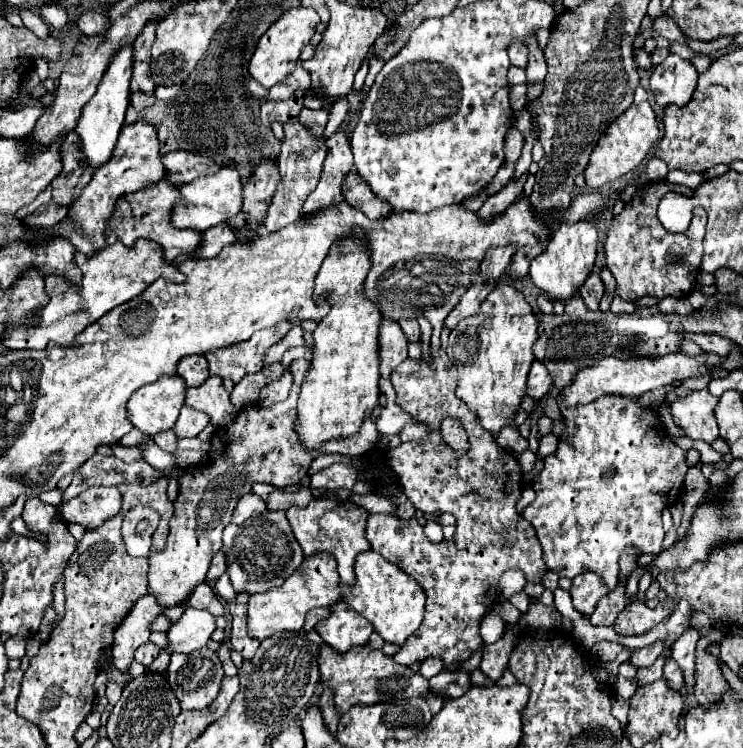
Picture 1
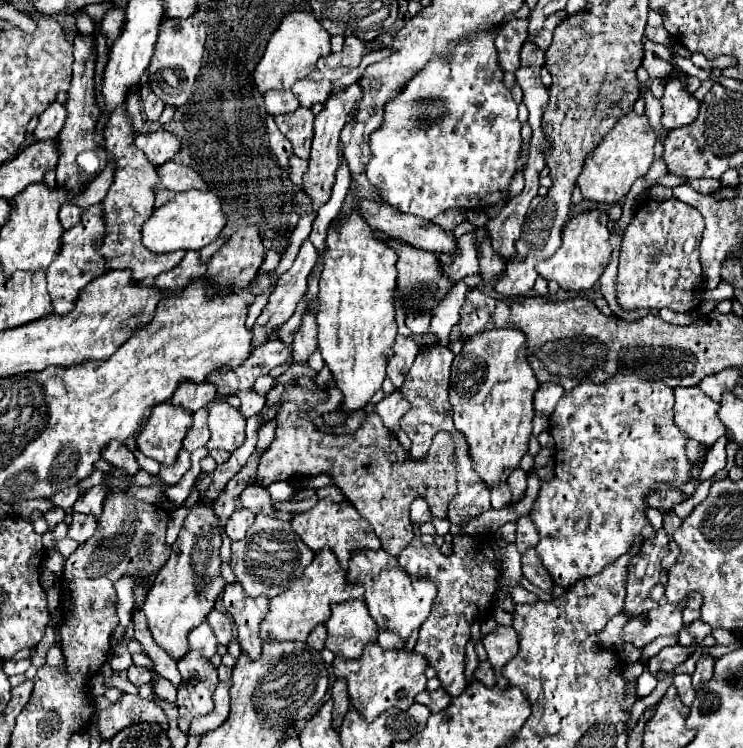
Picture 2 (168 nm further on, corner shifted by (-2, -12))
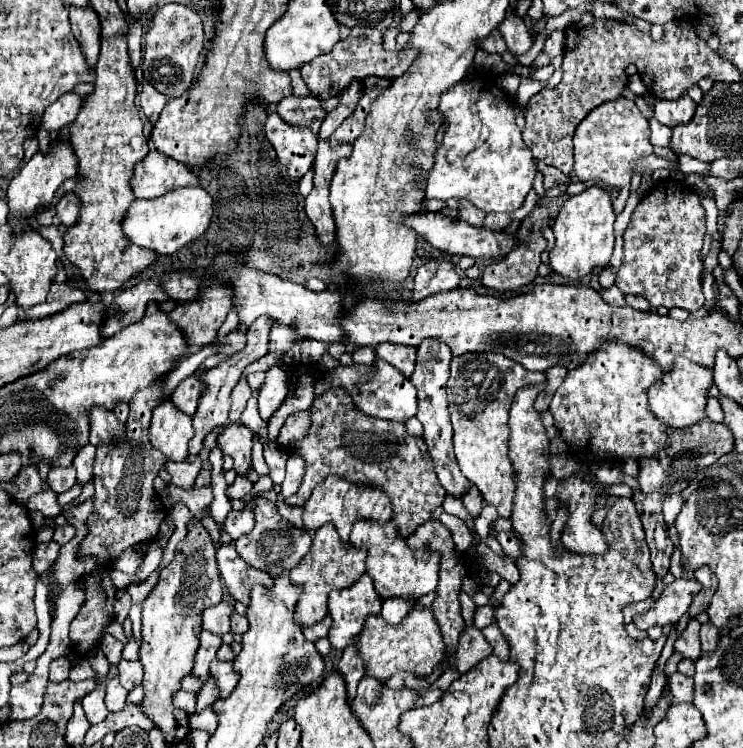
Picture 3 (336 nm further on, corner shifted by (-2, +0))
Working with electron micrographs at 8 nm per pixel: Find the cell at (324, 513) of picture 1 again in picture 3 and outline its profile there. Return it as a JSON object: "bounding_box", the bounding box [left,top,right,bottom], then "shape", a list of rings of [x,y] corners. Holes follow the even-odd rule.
{"bounding_box":[303,476,391,542],"shape":[[[329,476],[311,492],[309,500],[303,506],[303,528],[307,532],[317,532],[325,522],[331,522],[337,528],[341,542],[349,540],[355,520],[367,520],[367,522],[377,522],[377,524],[389,522],[391,520],[389,498],[377,488],[359,486],[347,480],[339,480],[339,476]]]}

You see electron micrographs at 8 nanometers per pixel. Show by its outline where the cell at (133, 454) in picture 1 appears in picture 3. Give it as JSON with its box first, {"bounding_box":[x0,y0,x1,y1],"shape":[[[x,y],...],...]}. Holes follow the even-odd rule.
{"bounding_box":[91,406,125,446],"shape":[[[97,406],[91,410],[91,444],[99,446],[101,442],[113,442],[125,438],[125,426],[117,420],[113,412]]]}

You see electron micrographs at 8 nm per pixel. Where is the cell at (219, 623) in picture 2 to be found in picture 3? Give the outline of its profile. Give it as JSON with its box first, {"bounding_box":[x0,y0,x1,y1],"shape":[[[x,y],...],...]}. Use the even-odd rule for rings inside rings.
{"bounding_box":[231,612,249,634],"shape":[[[233,612],[233,616],[231,616],[231,632],[243,634],[243,632],[247,632],[247,628],[249,628],[247,618],[245,618],[245,616],[241,616],[239,612]]]}

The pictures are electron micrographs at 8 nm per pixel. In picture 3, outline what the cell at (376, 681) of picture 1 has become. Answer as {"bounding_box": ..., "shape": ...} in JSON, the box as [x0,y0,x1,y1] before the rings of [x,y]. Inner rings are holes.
{"bounding_box":[355,608,445,684],"shape":[[[427,608],[413,610],[397,626],[383,622],[381,616],[369,616],[369,618],[375,618],[379,622],[365,624],[361,636],[355,640],[355,648],[361,656],[361,660],[365,662],[365,674],[379,680],[381,684],[385,684],[397,672],[413,672],[413,674],[425,678],[433,672],[437,662],[443,660],[445,644],[441,638],[441,630],[439,630],[433,614]]]}

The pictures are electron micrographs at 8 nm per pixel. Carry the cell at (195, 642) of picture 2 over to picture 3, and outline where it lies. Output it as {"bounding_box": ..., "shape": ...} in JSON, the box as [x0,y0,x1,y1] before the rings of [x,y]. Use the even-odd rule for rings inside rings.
{"bounding_box":[203,602,233,636],"shape":[[[219,602],[217,606],[211,606],[203,612],[203,630],[213,632],[215,636],[223,636],[229,632],[229,616],[233,612],[233,606]]]}

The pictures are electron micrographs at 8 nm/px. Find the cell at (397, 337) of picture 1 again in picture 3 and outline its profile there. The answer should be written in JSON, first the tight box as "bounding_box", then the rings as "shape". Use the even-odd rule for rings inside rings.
{"bounding_box":[375,344,417,376],"shape":[[[379,344],[375,348],[375,352],[381,360],[389,362],[397,370],[401,370],[405,376],[411,376],[413,368],[415,368],[417,348],[409,348],[409,346],[403,346],[403,344]]]}

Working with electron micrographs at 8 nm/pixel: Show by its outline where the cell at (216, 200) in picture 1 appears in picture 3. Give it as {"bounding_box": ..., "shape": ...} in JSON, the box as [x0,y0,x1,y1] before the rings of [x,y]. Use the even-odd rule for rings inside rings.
{"bounding_box":[123,186,213,254],"shape":[[[201,186],[177,188],[165,196],[153,200],[135,200],[125,214],[123,232],[125,236],[143,248],[149,248],[157,254],[173,254],[189,242],[205,234],[213,218],[213,198]]]}

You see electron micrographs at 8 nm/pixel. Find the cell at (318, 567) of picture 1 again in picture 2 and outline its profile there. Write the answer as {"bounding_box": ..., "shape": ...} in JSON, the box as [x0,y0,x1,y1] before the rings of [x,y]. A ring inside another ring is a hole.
{"bounding_box":[261,548,363,642],"shape":[[[323,548],[315,554],[313,562],[305,568],[301,578],[297,578],[291,588],[287,588],[281,596],[271,598],[269,612],[261,624],[261,638],[267,640],[299,640],[305,642],[311,630],[317,624],[325,624],[331,616],[331,604],[347,602],[351,598],[359,598],[363,594],[361,584],[349,582],[347,572],[339,566],[331,548]]]}

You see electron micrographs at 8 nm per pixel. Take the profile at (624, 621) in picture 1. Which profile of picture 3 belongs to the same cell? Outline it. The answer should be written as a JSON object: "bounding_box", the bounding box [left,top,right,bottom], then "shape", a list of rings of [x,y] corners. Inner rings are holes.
{"bounding_box":[633,578,701,630],"shape":[[[675,578],[671,584],[667,584],[655,602],[653,608],[649,608],[643,614],[637,614],[633,618],[633,624],[639,630],[647,630],[651,626],[667,626],[667,624],[677,624],[679,618],[687,612],[691,606],[693,598],[699,594],[701,584],[697,580],[685,580],[685,578]]]}

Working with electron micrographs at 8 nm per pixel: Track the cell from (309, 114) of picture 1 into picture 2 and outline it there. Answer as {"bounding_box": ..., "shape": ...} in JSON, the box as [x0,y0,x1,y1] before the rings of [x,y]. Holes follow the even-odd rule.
{"bounding_box":[275,106,314,156],"shape":[[[299,106],[295,112],[275,116],[277,128],[291,140],[295,154],[307,156],[313,139],[314,114],[309,108]]]}

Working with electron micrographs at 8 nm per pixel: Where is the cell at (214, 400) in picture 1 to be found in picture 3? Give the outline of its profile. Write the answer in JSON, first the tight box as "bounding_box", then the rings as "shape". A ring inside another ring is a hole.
{"bounding_box":[217,422,253,476],"shape":[[[229,422],[217,434],[217,446],[223,454],[229,454],[235,460],[235,470],[239,476],[245,476],[247,468],[251,466],[251,442],[253,432],[243,426],[241,422]]]}

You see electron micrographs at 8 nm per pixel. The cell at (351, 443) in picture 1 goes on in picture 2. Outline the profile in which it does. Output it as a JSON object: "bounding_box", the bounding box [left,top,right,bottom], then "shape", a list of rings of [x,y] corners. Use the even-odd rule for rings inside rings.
{"bounding_box":[143,502,225,660],"shape":[[[197,502],[185,518],[177,542],[171,546],[171,556],[159,570],[151,592],[145,598],[143,612],[147,616],[153,640],[173,658],[181,660],[191,648],[187,634],[205,622],[207,612],[213,610],[217,596],[225,588],[225,580],[219,572],[219,546],[221,534],[217,528],[217,516],[211,506]]]}

